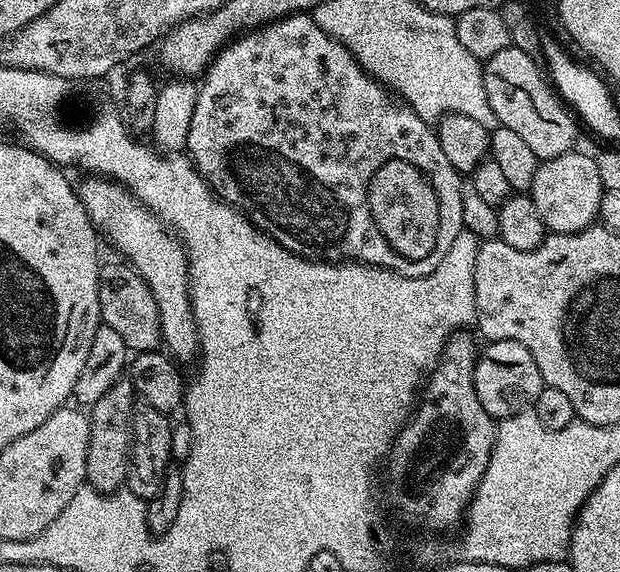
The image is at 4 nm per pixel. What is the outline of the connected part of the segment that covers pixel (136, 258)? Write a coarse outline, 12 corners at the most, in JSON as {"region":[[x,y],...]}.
{"region":[[121,183],[77,188],[94,230],[152,289],[165,350],[199,354],[181,239]]}

